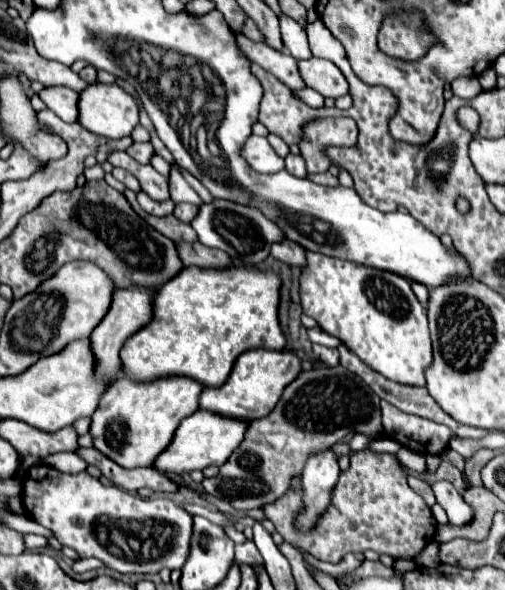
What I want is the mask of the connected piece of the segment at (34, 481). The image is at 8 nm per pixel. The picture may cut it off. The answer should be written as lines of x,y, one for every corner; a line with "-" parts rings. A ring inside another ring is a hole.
47,464
33,466
23,476
23,506
25,512
41,526
49,528
53,536
63,544
73,548
79,558
99,558
111,570
129,574
157,574
161,568
183,568
187,560
189,540
191,540
191,514
167,498
141,498
115,484
103,484
89,472
67,474
59,472

